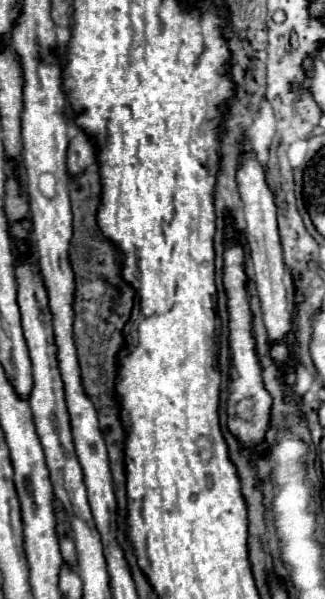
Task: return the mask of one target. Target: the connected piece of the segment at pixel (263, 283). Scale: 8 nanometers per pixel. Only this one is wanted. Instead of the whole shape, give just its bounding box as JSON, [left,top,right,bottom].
[237,153,291,341]

